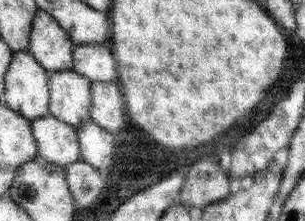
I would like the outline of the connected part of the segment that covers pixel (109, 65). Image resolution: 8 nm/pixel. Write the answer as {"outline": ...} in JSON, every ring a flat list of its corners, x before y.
{"outline":[[78,45,73,48,73,70,90,81,116,81,116,60,110,45]]}

